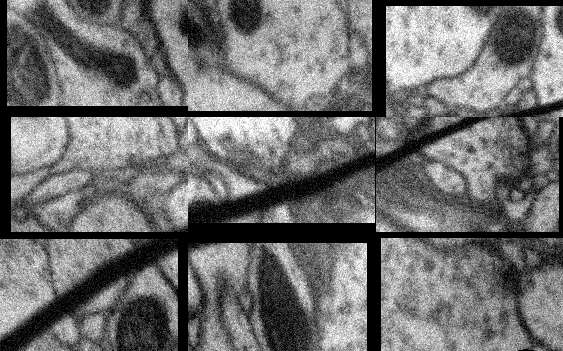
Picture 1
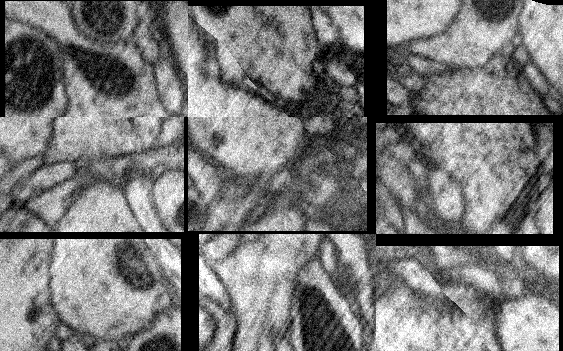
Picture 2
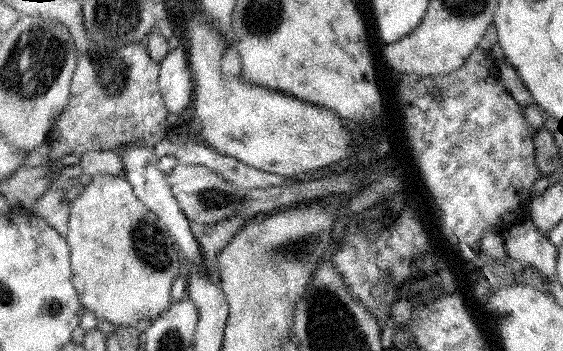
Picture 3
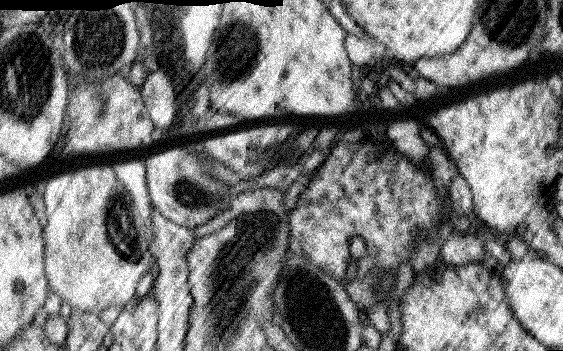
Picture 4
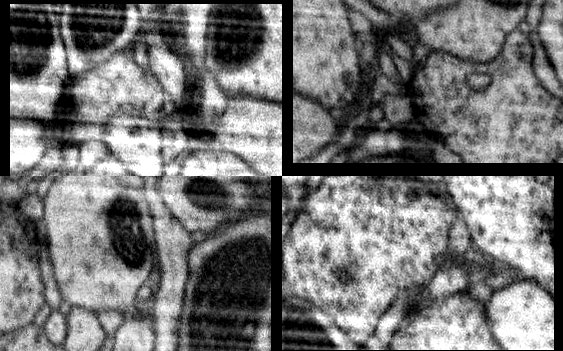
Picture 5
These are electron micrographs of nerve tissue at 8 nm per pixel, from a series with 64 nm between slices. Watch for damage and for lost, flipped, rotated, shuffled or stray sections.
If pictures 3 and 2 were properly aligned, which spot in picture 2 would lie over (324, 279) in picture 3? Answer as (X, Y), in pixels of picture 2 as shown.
(315, 290)

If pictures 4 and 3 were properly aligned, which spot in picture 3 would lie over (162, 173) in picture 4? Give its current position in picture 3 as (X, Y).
(192, 185)

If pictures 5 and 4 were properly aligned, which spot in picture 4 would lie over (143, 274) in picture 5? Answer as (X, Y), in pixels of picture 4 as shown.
(142, 268)

